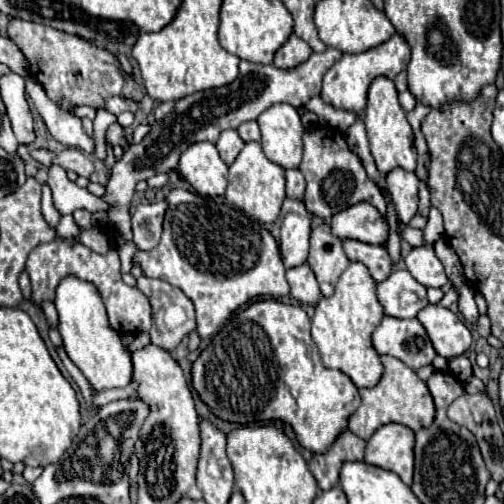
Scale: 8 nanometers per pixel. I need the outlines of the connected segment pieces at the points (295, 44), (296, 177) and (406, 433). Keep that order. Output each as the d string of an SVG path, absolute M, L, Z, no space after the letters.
M291 34L289 40L277 50L275 64L279 68L293 68L293 66L305 62L309 56L311 56L311 46L305 40L301 40L299 36Z
M287 168L285 170L285 178L287 178L287 194L291 198L303 198L303 190L305 190L305 178L297 168Z
M385 424L369 440L365 462L395 472L407 486L413 480L415 434L403 424Z

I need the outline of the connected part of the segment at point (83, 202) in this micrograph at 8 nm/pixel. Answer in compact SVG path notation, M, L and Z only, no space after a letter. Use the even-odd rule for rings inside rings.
M59 164L49 166L47 184L51 186L55 208L61 214L71 214L77 208L85 208L89 212L107 210L107 204L99 196L93 196L85 188L79 188L75 182L71 182L67 178L67 170L63 166L59 166Z

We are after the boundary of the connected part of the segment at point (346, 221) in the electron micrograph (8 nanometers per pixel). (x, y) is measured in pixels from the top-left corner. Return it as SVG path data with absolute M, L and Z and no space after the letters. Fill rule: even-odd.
M359 202L337 212L331 220L331 230L341 240L355 238L367 244L385 244L391 232L389 222L371 202Z

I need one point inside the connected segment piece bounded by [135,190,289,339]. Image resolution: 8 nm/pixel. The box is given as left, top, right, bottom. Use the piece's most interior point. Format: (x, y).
(218, 279)

